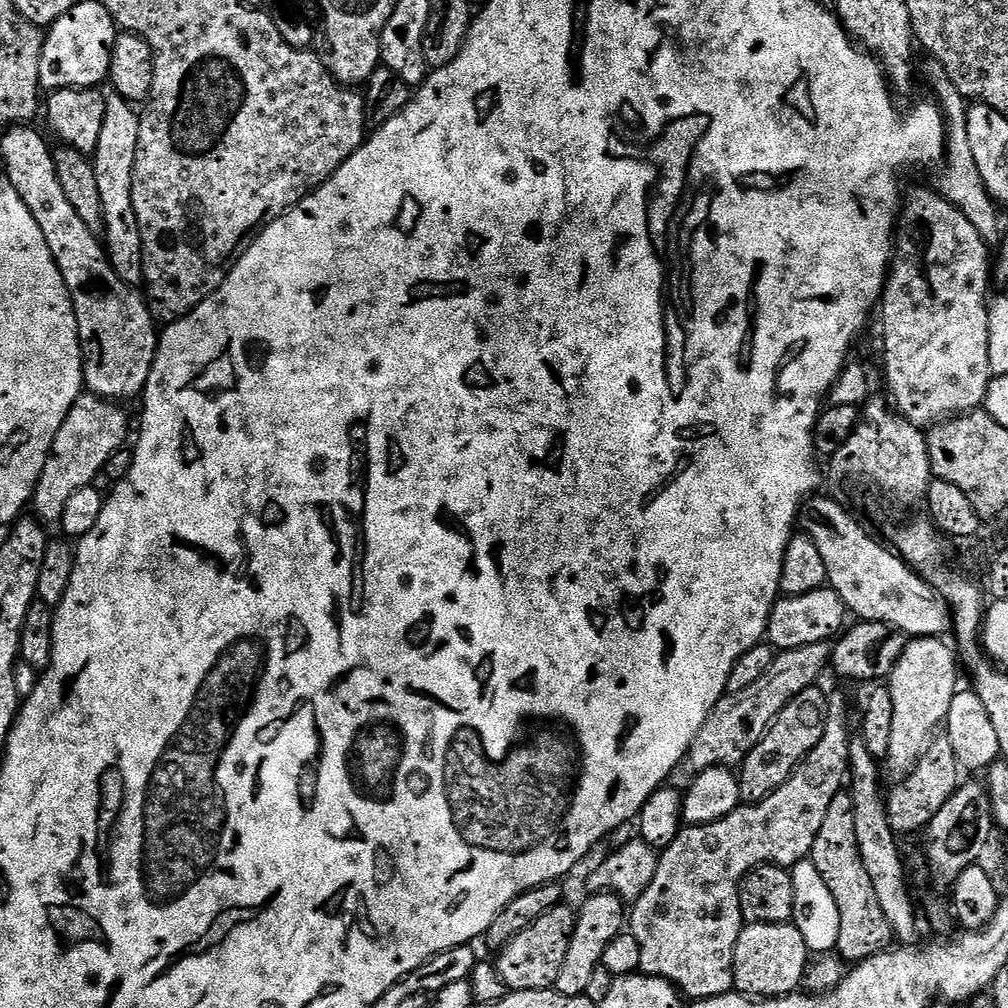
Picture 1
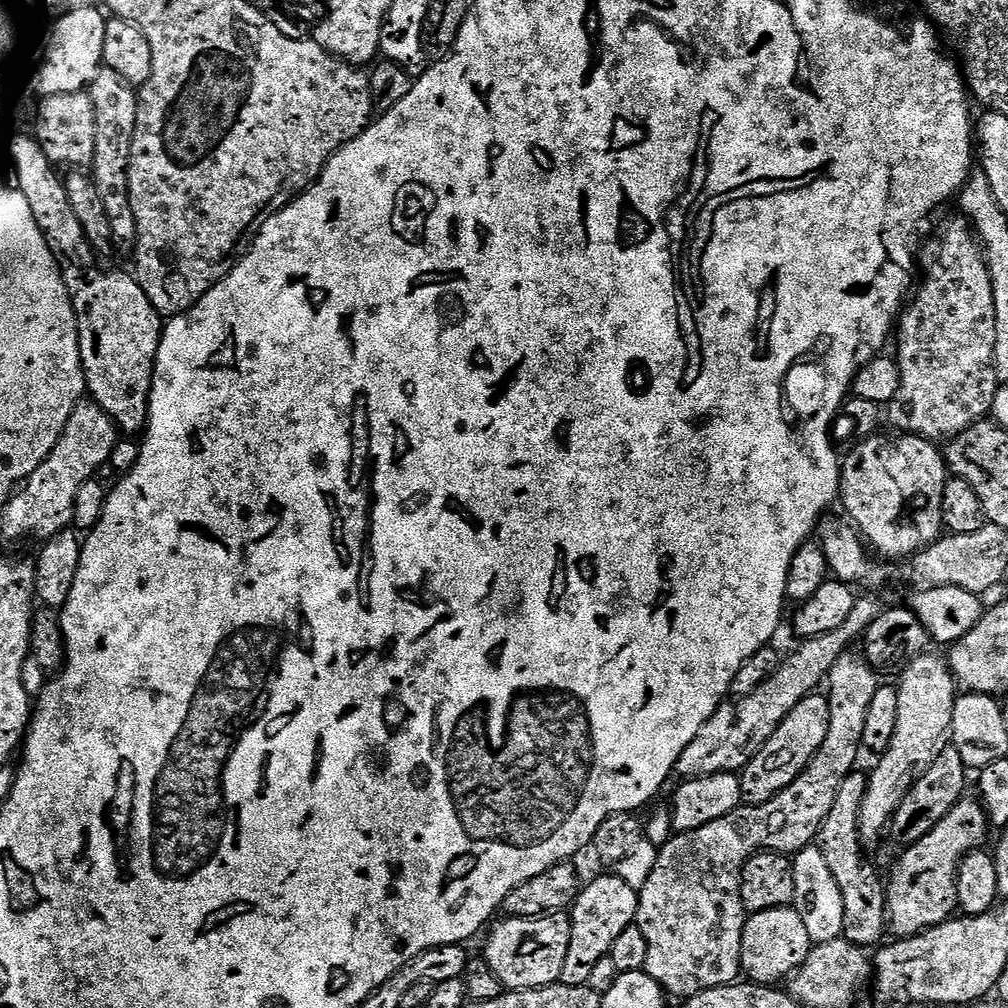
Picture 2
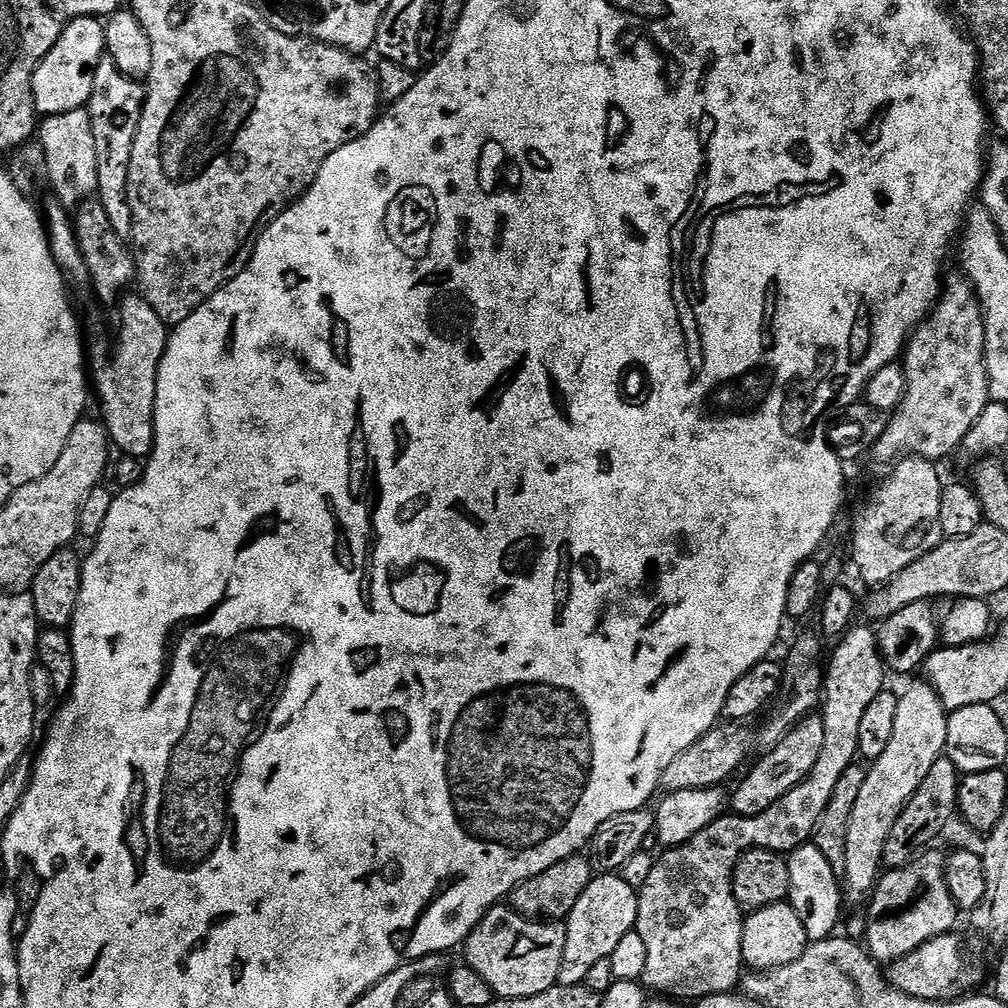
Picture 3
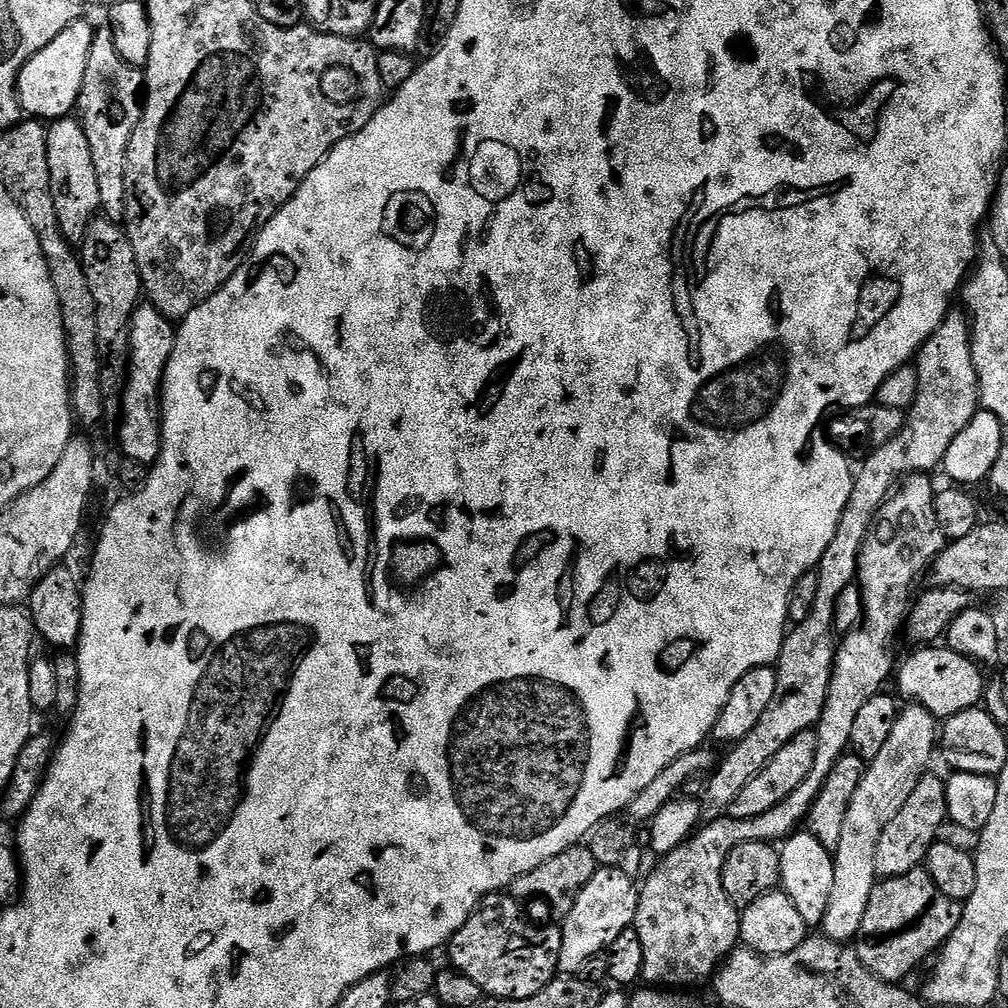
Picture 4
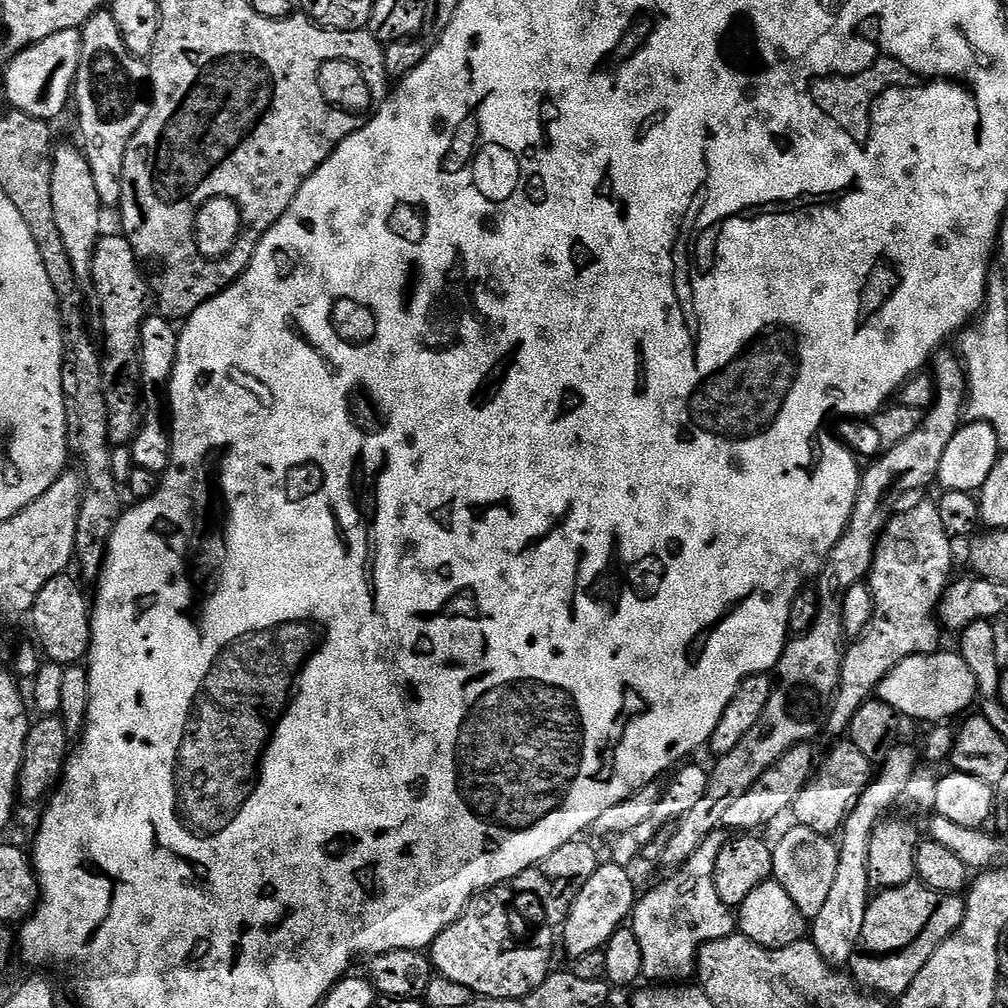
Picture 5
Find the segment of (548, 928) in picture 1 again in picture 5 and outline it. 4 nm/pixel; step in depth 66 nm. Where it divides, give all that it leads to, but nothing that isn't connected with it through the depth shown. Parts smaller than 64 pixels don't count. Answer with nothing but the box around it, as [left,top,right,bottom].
[430,890,558,1000]

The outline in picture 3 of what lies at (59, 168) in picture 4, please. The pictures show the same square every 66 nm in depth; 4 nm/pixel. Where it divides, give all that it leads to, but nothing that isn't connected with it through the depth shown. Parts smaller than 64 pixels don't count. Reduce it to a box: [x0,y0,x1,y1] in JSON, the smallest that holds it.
[38,107,98,210]

